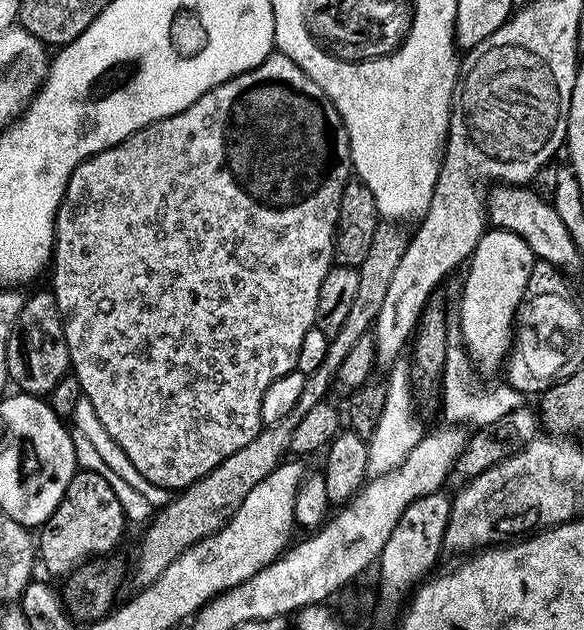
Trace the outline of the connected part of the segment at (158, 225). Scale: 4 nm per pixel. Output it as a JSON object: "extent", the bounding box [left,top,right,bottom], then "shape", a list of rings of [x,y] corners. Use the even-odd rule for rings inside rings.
{"extent":[50,51,352,490],"shape":[[[273,51],[272,55],[265,58],[256,68],[251,68],[248,72],[238,74],[234,78],[214,86],[206,94],[202,94],[202,98],[198,98],[198,102],[186,106],[186,110],[161,120],[155,120],[153,124],[148,124],[142,130],[130,134],[122,142],[94,154],[89,160],[78,165],[74,174],[70,174],[70,182],[66,186],[60,209],[56,215],[56,246],[52,249],[50,261],[50,273],[52,272],[50,288],[56,297],[55,311],[64,319],[64,337],[72,359],[70,368],[78,378],[83,399],[91,402],[94,406],[94,414],[98,414],[102,426],[106,426],[110,438],[114,438],[114,442],[118,442],[118,446],[122,446],[122,450],[126,450],[126,458],[130,458],[130,462],[134,462],[134,466],[138,466],[138,474],[144,475],[146,482],[154,482],[154,486],[162,486],[169,490],[183,490],[210,470],[214,470],[214,466],[218,466],[223,460],[230,458],[230,454],[234,454],[234,450],[242,450],[242,446],[249,444],[260,432],[262,427],[260,411],[266,390],[274,380],[296,371],[298,350],[302,347],[302,338],[306,338],[306,330],[316,327],[318,290],[322,286],[322,278],[326,278],[326,274],[334,266],[332,244],[336,241],[340,199],[342,190],[352,175],[350,142],[346,134],[346,126],[342,122],[334,102],[330,102],[330,98],[322,90],[322,86],[318,86],[318,82],[314,82],[314,78],[310,78],[310,74],[306,74],[306,70],[302,70],[294,62],[290,62],[290,58],[286,58],[278,51]]]}

